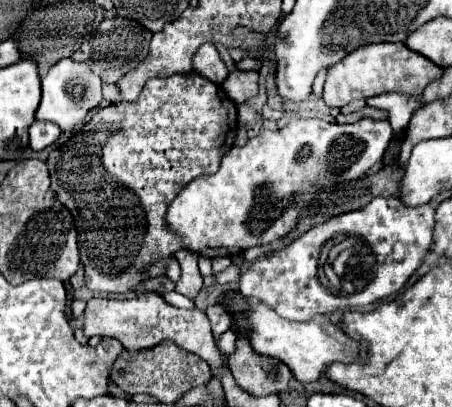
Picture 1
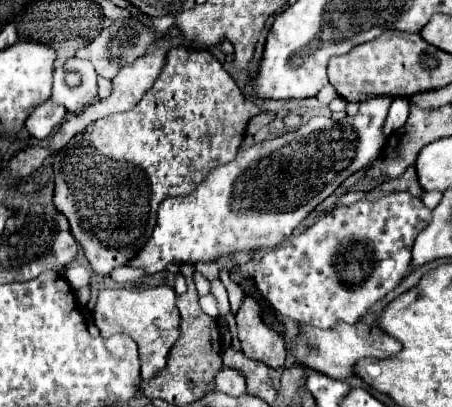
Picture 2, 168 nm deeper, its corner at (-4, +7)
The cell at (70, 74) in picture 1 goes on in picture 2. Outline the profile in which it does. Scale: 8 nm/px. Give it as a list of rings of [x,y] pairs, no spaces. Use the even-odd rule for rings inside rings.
[[[70,58],[54,70],[54,88],[50,100],[64,106],[68,112],[86,108],[98,98],[96,70],[88,60]]]

